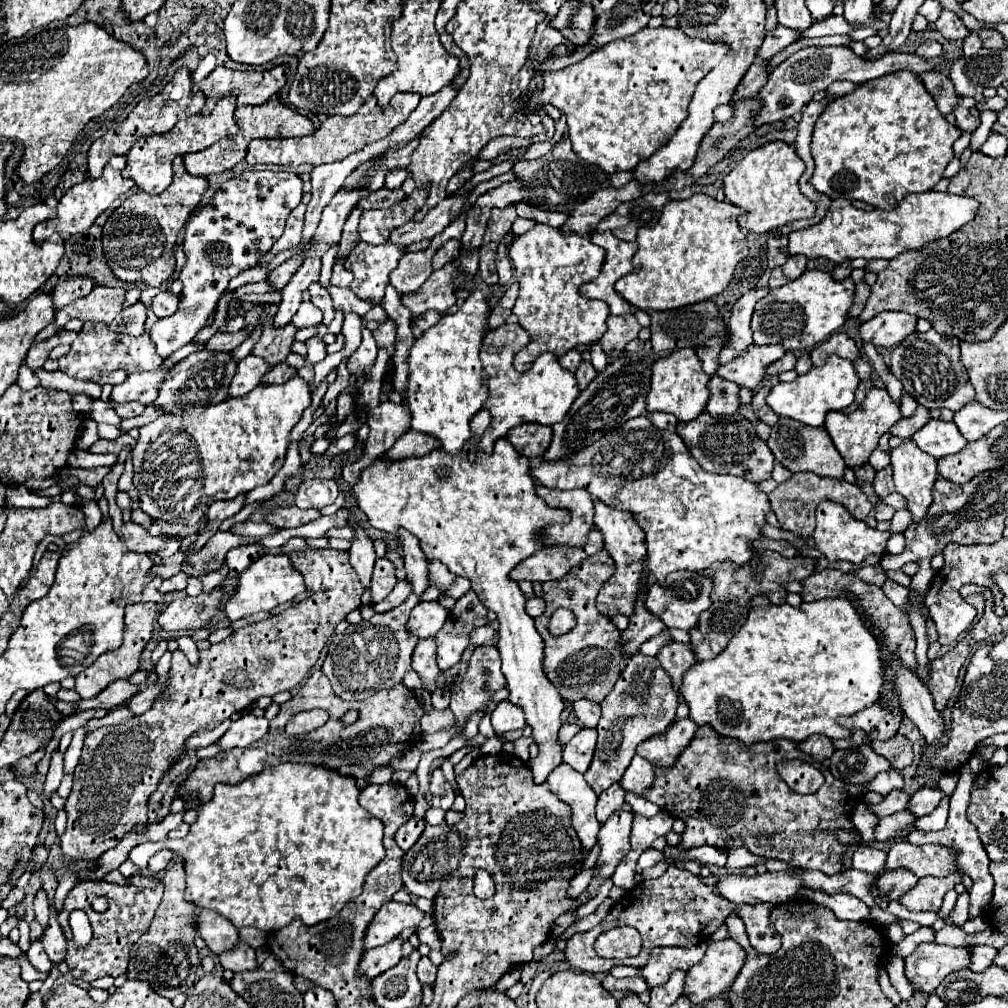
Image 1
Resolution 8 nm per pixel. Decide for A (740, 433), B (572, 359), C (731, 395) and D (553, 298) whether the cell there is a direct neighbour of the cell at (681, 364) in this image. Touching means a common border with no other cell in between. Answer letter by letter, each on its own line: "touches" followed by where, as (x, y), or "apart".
A: touches (691, 419)
B: apart
C: touches (709, 393)
D: apart

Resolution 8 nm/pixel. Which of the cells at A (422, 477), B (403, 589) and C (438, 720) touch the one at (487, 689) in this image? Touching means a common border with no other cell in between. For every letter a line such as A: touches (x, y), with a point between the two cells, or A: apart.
A: touches (501, 665)
B: apart
C: touches (452, 713)

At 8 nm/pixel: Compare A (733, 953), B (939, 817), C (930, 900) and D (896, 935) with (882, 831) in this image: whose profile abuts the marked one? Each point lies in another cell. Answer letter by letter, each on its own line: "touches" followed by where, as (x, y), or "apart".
A: apart
B: touches (909, 826)
C: apart
D: apart

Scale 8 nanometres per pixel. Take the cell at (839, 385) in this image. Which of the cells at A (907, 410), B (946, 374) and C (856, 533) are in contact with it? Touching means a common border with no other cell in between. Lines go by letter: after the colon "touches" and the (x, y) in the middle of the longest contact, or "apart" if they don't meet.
A: apart
B: apart
C: apart

